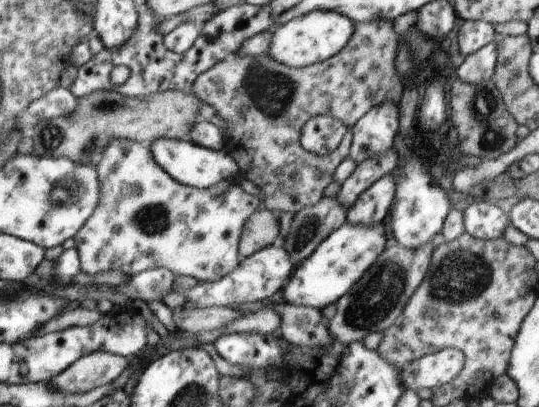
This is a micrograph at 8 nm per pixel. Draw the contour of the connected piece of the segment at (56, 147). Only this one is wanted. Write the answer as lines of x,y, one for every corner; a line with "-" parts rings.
97,90
87,96
77,98
77,108
69,116
59,118
50,118
40,120
31,131
33,139
33,153
37,156
54,156
69,158
75,164
83,166
94,166
91,156
93,154
103,154
103,150
109,148
111,140
133,140
145,145
152,145
155,140
186,140
191,128
194,128
199,122
197,114
203,102
192,92
165,91
156,94
149,94
143,98
129,98
113,90

